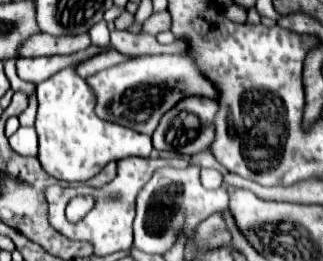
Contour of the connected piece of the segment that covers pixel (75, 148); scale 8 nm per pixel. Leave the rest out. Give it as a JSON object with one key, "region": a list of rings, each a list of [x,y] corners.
{"region":[[[64,68],[56,72],[56,76],[50,76],[38,84],[38,160],[50,176],[64,182],[86,182],[96,176],[110,160],[146,156],[146,136],[100,120],[94,114],[94,104],[96,100],[88,84],[76,74],[74,68]]]}

